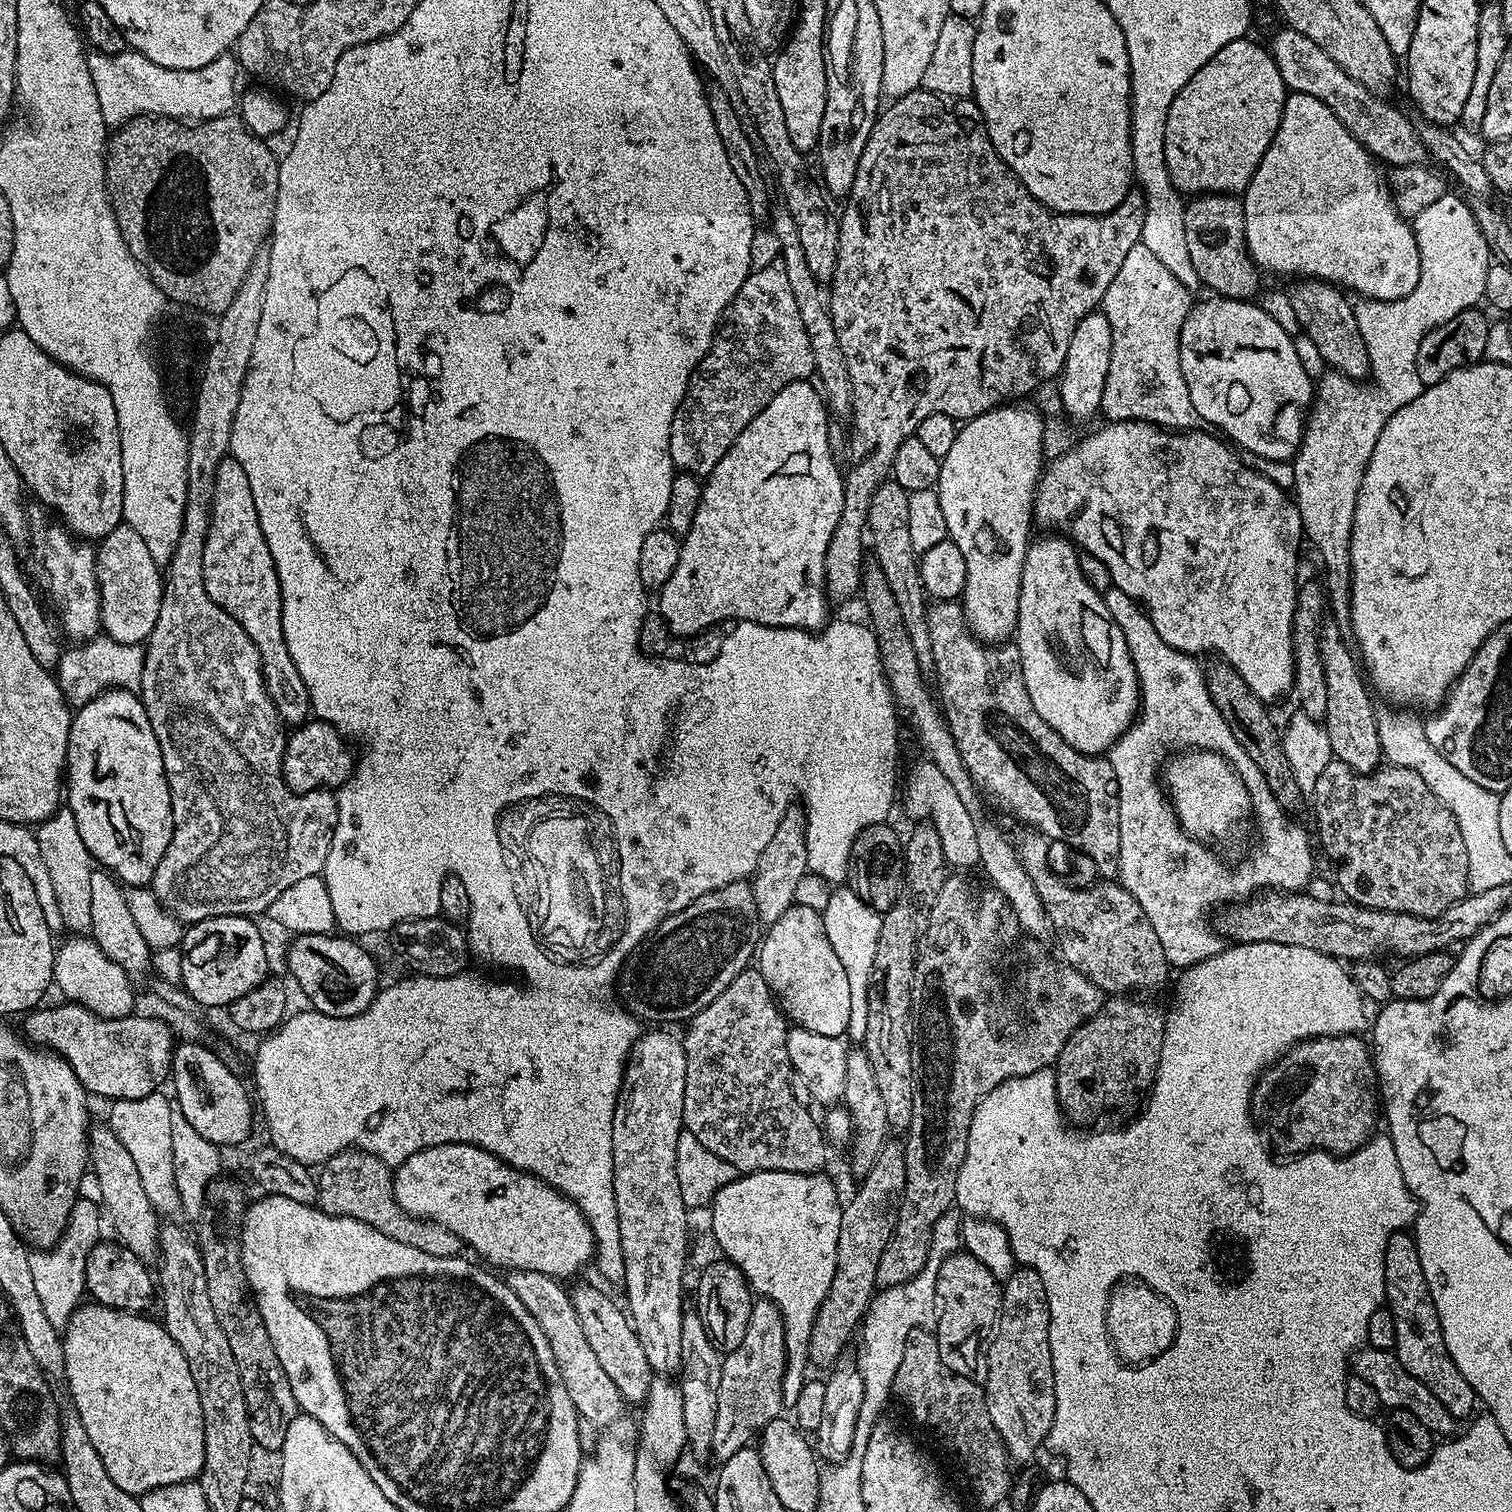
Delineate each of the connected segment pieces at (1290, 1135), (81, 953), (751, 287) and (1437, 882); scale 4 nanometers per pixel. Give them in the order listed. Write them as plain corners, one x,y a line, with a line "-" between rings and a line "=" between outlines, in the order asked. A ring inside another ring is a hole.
1353,1034
1350,1036
1317,1036
1314,1040
1304,1040
1291,1049
1279,1062
1273,1064
1270,1068
1264,1069
1260,1079
1256,1082
1256,1088
1252,1091
1252,1115
1257,1125
1262,1126
1263,1135
1273,1149
1276,1147
1278,1151
1285,1152
1288,1155
1285,1157
1288,1158
1295,1158
1313,1150
1333,1152
1336,1156
1349,1156
1351,1152
1357,1152
1359,1148
1363,1148
1368,1143
1370,1137
1377,1131
1378,1081
1376,1079
1376,1066
1372,1063
1369,1041
1360,1039
1364,1038
=
70,936
56,951
54,984
65,1001
81,1005
98,1017
118,1019
133,1013
134,987
131,977
97,946
88,936
=
780,258
774,260
769,268
757,267
749,272
746,282
742,282
742,290
734,294
730,306
724,312
720,327
712,338
710,350
692,371
682,402
674,414
674,422
670,426
670,458
673,469
681,473
697,478
708,477
722,454
734,446
734,438
738,438
738,434
742,434
742,430
746,430
746,426
758,418
758,414
768,405
770,398
782,390
782,386
795,380
808,380
816,371
814,351
802,324
798,303
790,290
784,263
=
1335,758
1326,766
1318,779
1318,784
1310,797
1311,803
1316,803
1316,828
1320,831
1320,844
1324,847
1326,855
1332,859
1332,864
1336,867
1334,884
1337,889
1345,892
1347,899
1353,904
1359,904
1361,908
1377,908
1383,912
1405,912
1418,918
1434,918
1450,906
1454,906
1469,895
1468,886
1468,863
1466,862
1466,844
1462,842
1462,830
1458,830
1458,822
1454,814
1438,797
1432,793
1430,786
1422,782
1420,775
1415,770
1406,770
1395,766
1381,766
1368,776
1358,774
1346,766
1346,762

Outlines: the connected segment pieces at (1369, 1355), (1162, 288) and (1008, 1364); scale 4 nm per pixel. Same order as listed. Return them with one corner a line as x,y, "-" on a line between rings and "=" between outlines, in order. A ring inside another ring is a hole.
1365,1346
1353,1355
1350,1368
1355,1376
1370,1382
1370,1386
1378,1390
1378,1398
1385,1409
1410,1410
1410,1414
1414,1414
1414,1418
1418,1418
1418,1422
1422,1422
1426,1430
1430,1430
1440,1438
1451,1437
1457,1431
1457,1421
1450,1414
1450,1410
1446,1410
1446,1406
1442,1406
1442,1402
1438,1402
1438,1398
1434,1398
1434,1394
1430,1394
1430,1390
1426,1390
1426,1386
1422,1386
1418,1378
1414,1378
1404,1369
1395,1351
1383,1352
1377,1348
=
1138,242
1126,254
1117,277
1103,296
1100,310
1110,322
1111,356
1110,367
1103,387
1101,413
1105,419
1120,421
1146,421
1169,430
1195,429
1200,422
1199,411
1190,402
1190,392
1182,375
1180,355
1174,351
1174,334
1178,334
1188,317
1194,298
1177,273
1166,269
1148,246
=
1017,1267
1009,1280
1003,1281
1000,1297
998,1331
988,1345
988,1378
982,1387
986,1410
994,1430
1002,1438
1009,1457
1017,1465
1027,1465
1028,1460
1041,1447
1045,1447
1050,1426
1054,1422
1054,1366
1050,1358
1050,1306
1046,1302
1046,1286
1032,1268

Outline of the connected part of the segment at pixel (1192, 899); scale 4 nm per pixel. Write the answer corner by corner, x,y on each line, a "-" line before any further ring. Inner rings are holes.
1113,586
1103,593
1103,598
1106,610
1110,610
1126,638
1140,683
1138,719
1116,739
1116,745
1106,754
1116,775
1116,796
1120,799
1118,880
1125,890
1134,894
1146,918
1150,918
1150,926
1154,926
1154,934
1158,934
1158,942
1162,942
1166,962
1176,970
1195,968
1198,962
1223,952
1226,947
1221,933
1208,925
1207,912
1211,908
1219,904
1231,905
1261,890
1303,893
1314,879
1312,871
1316,868
1316,860
1312,857
1307,830
1295,824
1292,821
1295,819
1278,806
1278,798
1270,792
1262,770
1258,770
1250,754
1242,750
1238,738
1234,738
1234,729
1218,712
1204,681
1204,668
1196,661
1199,659
1168,646
1158,630
1154,630
1154,622
1150,622
1147,612
1130,598
1130,594
-
1177,750
1217,752
1232,763
1246,786
1254,824
1256,820
1256,828
1260,831
1260,853
1242,861
1233,872
1208,849
1211,847
1207,843
1195,840
1184,831
1158,779
1166,757

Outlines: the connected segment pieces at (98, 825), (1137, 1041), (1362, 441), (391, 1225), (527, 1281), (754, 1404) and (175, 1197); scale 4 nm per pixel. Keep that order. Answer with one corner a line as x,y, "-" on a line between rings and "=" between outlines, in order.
110,688
75,709
68,739
66,806
74,814
74,822
78,822
78,834
82,834
91,859
101,869
111,872
124,886
151,885
154,870
158,870
158,862
162,862
162,854
170,846
172,803
162,750
158,738
154,738
144,701
135,691
=
1112,994
1104,1001
1104,1005
1098,1010
1098,1014
1094,1014
1094,1018
1090,1018
1086,1022
1082,1022
1082,1026
1078,1026
1078,1030
1074,1030
1074,1034
1070,1034
1070,1038
1066,1042
1066,1046
1062,1046
1062,1054
1058,1054
1054,1065
1056,1073
1056,1093
1058,1094
1058,1102
1060,1110
1065,1117
1073,1125
1088,1126
1091,1120
1099,1118
1103,1112
1108,1112
1111,1108
1132,1108
1136,1103
1145,1099
1146,1093
1151,1089
1152,1082
1156,1078
1156,1071
1160,1065
1160,1055
1162,1054
1162,1042
1164,1041
1164,1025
1166,1023
1165,1013
1159,1012
1152,1004
1147,1004
1147,999
1133,998
1128,994
=
1446,192
1431,206
1419,212
1412,220
1415,241
1418,242
1419,282
1414,290
1402,299
1365,300
1355,305
1359,332
1366,343
1372,385
1354,381
1340,372
1326,371
1317,381
1314,401
1305,421
1299,450
1291,463
1294,470
1292,496
1302,518
1305,539
1316,546
1326,568
1325,592
1335,623
1344,626
1352,614
1352,566
1350,564
1350,538
1352,537
1354,506
1358,490
1369,465
1374,445
1382,434
1382,427
1407,402
1418,398
1425,389
1417,370
1418,347
1429,330
1449,321
1462,310
1477,307
1482,301
1486,286
1486,274
1492,263
1492,251
1488,239
1477,224
1475,211
1452,192
=
349,1150
334,1154
334,1158
330,1158
318,1168
316,1176
318,1206
331,1216
345,1216
358,1222
366,1222
366,1226
374,1226
378,1234
386,1234
386,1238
394,1238
398,1242
406,1242
406,1246
426,1250
426,1254
453,1255
453,1241
440,1240
446,1236
446,1230
441,1224
411,1216
406,1210
402,1210
402,1206
398,1206
392,1193
393,1175
393,1169
389,1168
386,1162
382,1162
369,1152
=
517,1268
509,1271
506,1282
514,1294
518,1294
518,1302
530,1310
534,1322
542,1326
542,1334
546,1334
546,1342
550,1342
550,1350
554,1350
554,1362
558,1362
558,1374
562,1374
562,1382
566,1382
566,1394
570,1394
570,1402
574,1402
576,1415
580,1417
585,1425
593,1424
596,1428
612,1428
615,1424
620,1424
624,1420
626,1405
622,1394
618,1394
618,1386
614,1386
602,1370
602,1365
598,1363
598,1357
594,1355
594,1349
586,1342
586,1337
582,1334
582,1326
578,1323
578,1314
574,1314
572,1298
567,1287
563,1288
561,1281
555,1276
547,1276
534,1270
522,1270
=
760,1298
750,1310
750,1322
746,1326
746,1338
738,1350
723,1357
722,1383
718,1386
718,1422
714,1422
711,1459
723,1462
730,1454
749,1447
763,1432
771,1420
781,1415
785,1400
780,1393
784,1377
784,1315
776,1304
=
157,1090
148,1097
133,1100
118,1100
111,1106
112,1113
106,1117
107,1123
118,1134
122,1146
130,1153
130,1159
136,1165
138,1175
142,1178
142,1187
154,1205
157,1213
164,1218
181,1211
178,1185
175,1181
173,1161
173,1143
170,1142
170,1108
172,1100

